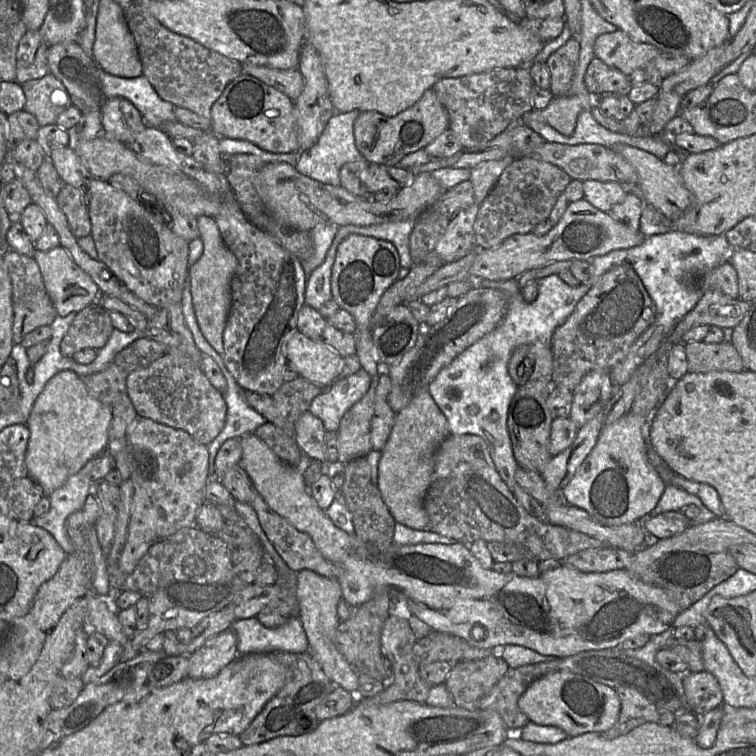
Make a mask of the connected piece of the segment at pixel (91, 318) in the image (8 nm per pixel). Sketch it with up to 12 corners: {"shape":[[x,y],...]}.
{"shape":[[96,303],[78,312],[60,344],[64,357],[107,343],[113,326]]}

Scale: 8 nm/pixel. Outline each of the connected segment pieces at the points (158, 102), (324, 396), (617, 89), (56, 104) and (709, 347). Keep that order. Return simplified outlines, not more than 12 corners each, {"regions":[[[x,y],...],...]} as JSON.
{"regions":[[[99,68],[106,98],[132,102],[146,126],[176,120],[144,75],[124,78]],[[360,368],[337,379],[316,396],[308,410],[327,432],[371,385]],[[593,58],[584,77],[595,97],[624,94],[632,77]],[[48,73],[22,84],[24,111],[39,125],[56,123],[72,105]],[[732,343],[685,344],[688,372],[746,370]]]}

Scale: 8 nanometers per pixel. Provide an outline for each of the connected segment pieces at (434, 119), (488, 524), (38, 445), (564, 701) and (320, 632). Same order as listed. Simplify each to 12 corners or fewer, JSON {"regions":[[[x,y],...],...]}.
{"regions":[[[432,88],[395,116],[360,112],[358,151],[396,166],[449,128]],[[486,441],[440,444],[424,508],[464,544],[522,545],[541,570],[609,547],[528,513]],[[61,371],[27,421],[45,495],[106,450],[111,407]],[[569,671],[531,683],[530,722],[575,737],[609,730],[616,690]],[[297,574],[296,616],[311,654],[338,687],[360,675],[334,644],[338,579]]]}

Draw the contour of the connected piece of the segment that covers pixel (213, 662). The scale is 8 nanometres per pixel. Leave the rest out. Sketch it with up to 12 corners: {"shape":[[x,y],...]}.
{"shape":[[226,629],[188,657],[188,677],[212,678],[238,658],[237,637]]}

